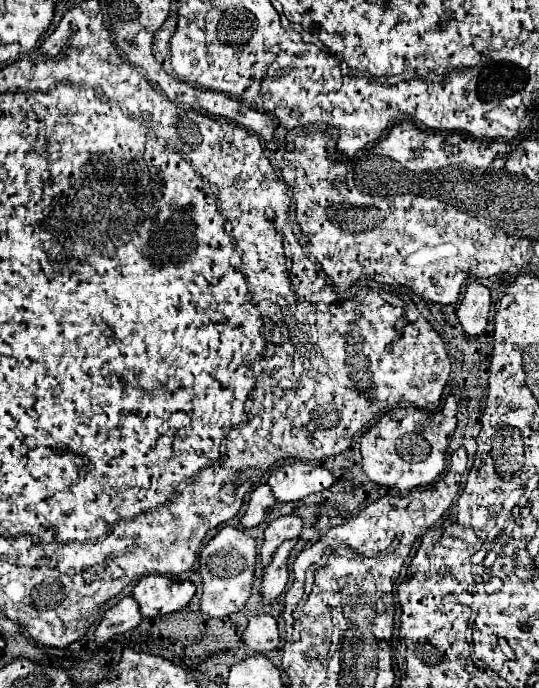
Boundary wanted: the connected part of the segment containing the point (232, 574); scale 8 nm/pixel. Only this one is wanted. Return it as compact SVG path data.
M223 526L201 550L199 554L199 574L201 574L201 602L199 610L207 618L223 618L241 610L251 594L251 580L255 568L255 540L233 526Z

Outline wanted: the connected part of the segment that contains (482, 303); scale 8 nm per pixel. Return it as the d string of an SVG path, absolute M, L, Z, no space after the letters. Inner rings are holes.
M479 282L467 284L465 296L459 302L459 310L457 310L457 318L467 334L475 336L475 334L481 334L485 330L489 306L491 306L489 288L479 284Z

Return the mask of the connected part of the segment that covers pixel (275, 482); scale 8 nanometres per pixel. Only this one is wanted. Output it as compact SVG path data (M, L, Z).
M309 462L283 464L271 472L267 484L279 502L301 500L313 492L321 492L335 482L333 474L323 466L313 466Z

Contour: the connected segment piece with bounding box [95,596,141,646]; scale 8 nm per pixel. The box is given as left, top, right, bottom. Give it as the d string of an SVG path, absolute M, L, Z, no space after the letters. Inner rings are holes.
M127 596L111 610L107 610L107 614L103 616L95 630L95 644L101 646L111 638L111 634L121 634L125 630L135 628L141 622L141 614L137 608L139 608L137 602L131 596Z

